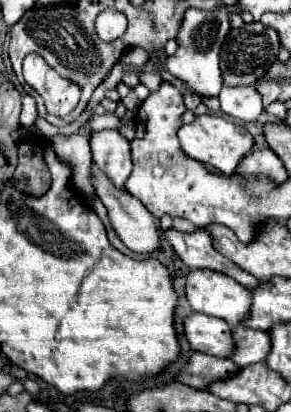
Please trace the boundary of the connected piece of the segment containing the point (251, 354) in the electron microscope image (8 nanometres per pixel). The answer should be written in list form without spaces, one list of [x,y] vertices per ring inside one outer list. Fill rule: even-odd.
[[[236,327],[232,329],[234,333],[234,343],[236,351],[230,357],[234,363],[240,367],[252,365],[252,363],[262,363],[266,361],[270,353],[270,333],[268,331],[258,331],[258,329],[248,329],[248,327]]]

